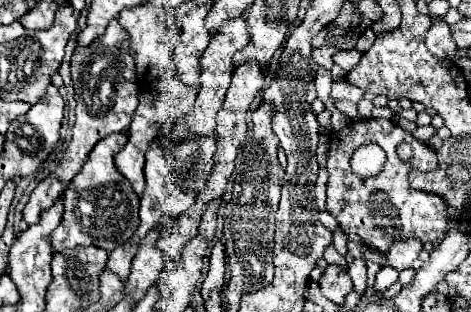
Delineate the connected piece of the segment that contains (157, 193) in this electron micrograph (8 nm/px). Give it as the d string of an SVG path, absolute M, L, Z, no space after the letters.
M156 138L146 154L146 166L144 166L144 176L146 176L146 188L140 200L140 226L134 232L134 236L130 238L130 242L122 244L120 248L110 252L106 270L110 270L112 274L116 274L122 282L126 282L128 274L130 274L130 262L132 256L138 250L138 242L158 224L160 218L176 218L178 214L182 214L184 210L188 210L194 204L194 194L198 194L198 190L202 190L202 186L206 184L206 178L210 178L210 170L212 170L212 156L214 156L214 144L216 138L198 138L198 142L180 142L176 148L166 150L160 142L160 138Z

